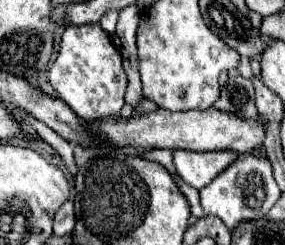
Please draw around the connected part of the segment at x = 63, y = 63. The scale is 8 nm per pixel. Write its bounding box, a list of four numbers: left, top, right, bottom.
[48,23,126,121]

